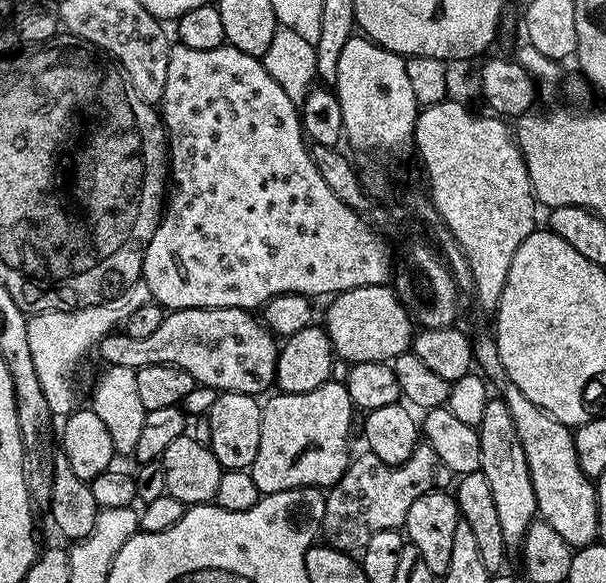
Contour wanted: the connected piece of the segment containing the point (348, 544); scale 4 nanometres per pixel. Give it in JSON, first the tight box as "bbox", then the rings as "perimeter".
{"bbox":[320,444,440,552],"perimeter":[[[420,444],[404,464],[384,464],[380,456],[369,452],[355,457],[335,486],[326,494],[324,520],[320,534],[329,545],[347,552],[361,551],[376,532],[405,527],[408,508],[415,500],[435,489],[434,477],[440,471],[436,448]]]}

